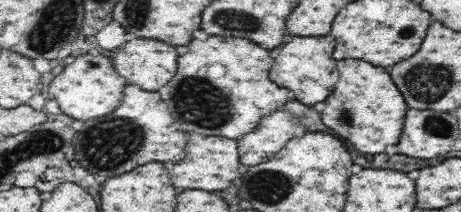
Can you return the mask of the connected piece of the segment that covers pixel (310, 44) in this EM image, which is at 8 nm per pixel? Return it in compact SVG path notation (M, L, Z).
M332 36L294 37L292 42L270 52L270 56L274 58L270 80L280 84L280 88L292 90L296 94L295 99L304 102L304 105L312 106L316 102L324 102L332 94L338 80L336 60L332 60L334 46L336 40Z

